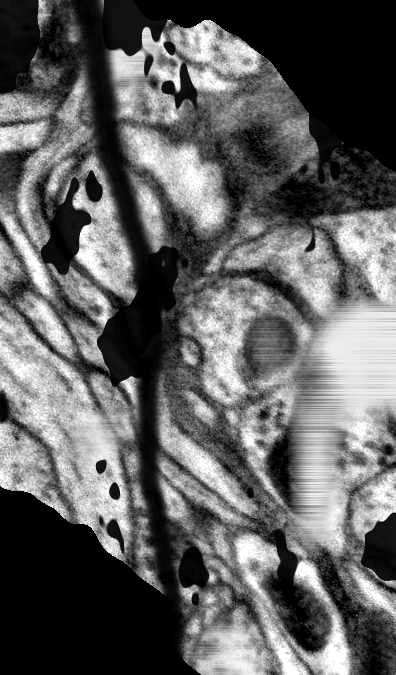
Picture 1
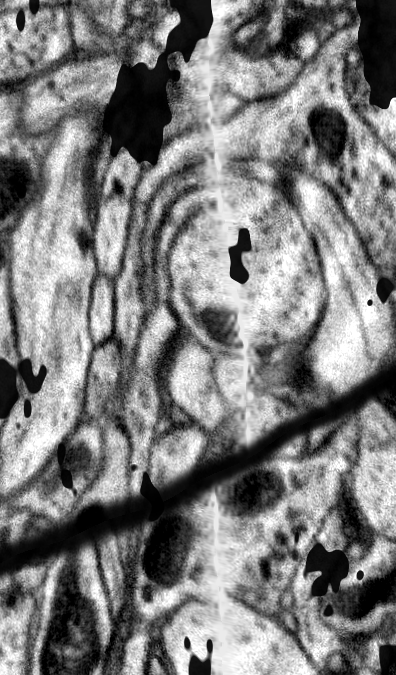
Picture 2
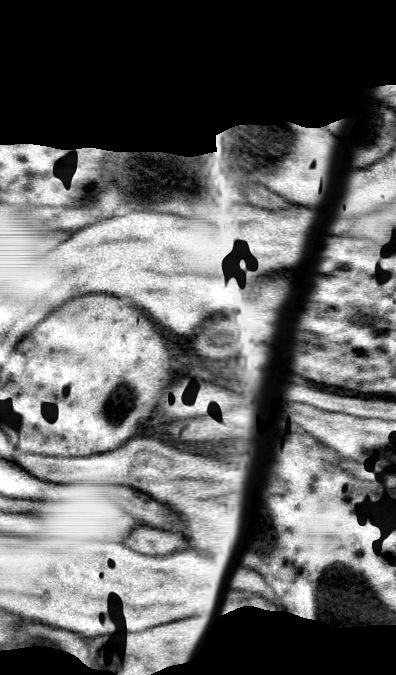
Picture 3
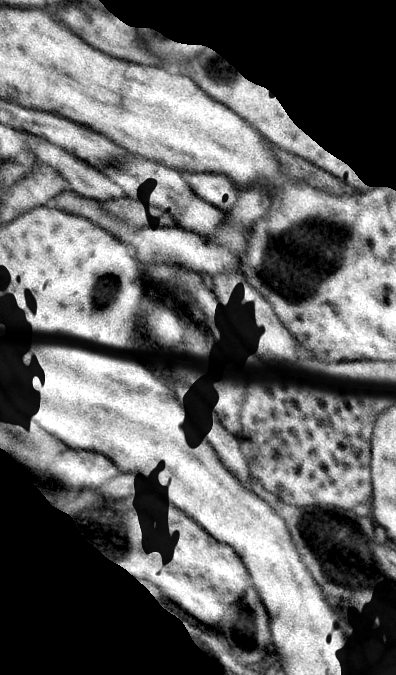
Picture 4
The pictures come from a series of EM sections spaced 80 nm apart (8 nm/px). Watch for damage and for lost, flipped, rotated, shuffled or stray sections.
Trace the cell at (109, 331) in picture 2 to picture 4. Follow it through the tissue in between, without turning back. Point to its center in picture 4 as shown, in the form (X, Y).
(213, 189)

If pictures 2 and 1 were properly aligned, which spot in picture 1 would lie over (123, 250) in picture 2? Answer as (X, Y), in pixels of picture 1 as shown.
(34, 274)

